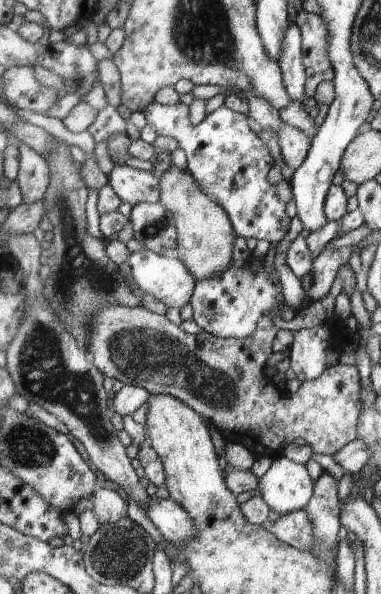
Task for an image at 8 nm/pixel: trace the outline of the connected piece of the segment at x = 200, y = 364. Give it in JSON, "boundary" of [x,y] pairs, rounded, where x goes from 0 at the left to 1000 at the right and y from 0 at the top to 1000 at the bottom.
{"boundary":[[[150,236],[144,253],[113,263],[129,279],[129,311],[115,328],[121,364],[139,379],[144,401],[131,423],[139,429],[134,448],[110,446],[105,466],[118,475],[123,512],[134,525],[150,529],[150,542],[165,545],[165,552],[202,572],[202,579],[223,586],[249,620],[323,648],[381,653],[396,665],[454,667],[543,704],[583,729],[591,744],[622,744],[643,751],[672,771],[698,764],[732,768],[738,758],[772,741],[801,741],[827,763],[874,766],[916,744],[940,739],[937,710],[958,687],[934,616],[887,611],[835,636],[793,645],[787,657],[764,663],[696,630],[698,609],[719,593],[717,572],[732,559],[727,549],[669,556],[654,569],[638,571],[575,569],[535,559],[507,564],[483,559],[433,530],[417,532],[373,517],[373,502],[344,488],[315,451],[281,433],[273,404],[231,394],[226,342],[234,316],[215,300],[215,276],[192,266],[184,251],[176,239]]]}

